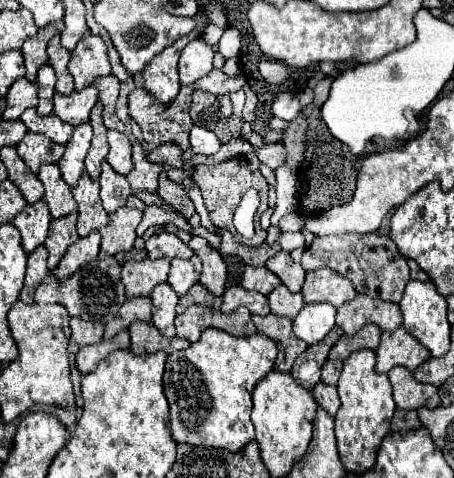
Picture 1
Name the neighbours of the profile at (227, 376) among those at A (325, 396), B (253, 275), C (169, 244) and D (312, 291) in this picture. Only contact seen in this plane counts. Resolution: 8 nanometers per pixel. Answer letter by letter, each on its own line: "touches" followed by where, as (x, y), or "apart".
A: apart
B: apart
C: apart
D: apart

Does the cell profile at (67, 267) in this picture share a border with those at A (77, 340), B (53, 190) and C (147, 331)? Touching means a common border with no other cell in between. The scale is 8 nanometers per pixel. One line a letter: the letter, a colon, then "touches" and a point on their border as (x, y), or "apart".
A: apart
B: apart
C: apart

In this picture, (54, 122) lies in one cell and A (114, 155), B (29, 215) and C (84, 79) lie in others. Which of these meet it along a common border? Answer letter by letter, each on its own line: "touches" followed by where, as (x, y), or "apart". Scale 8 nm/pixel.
A: apart
B: apart
C: apart

